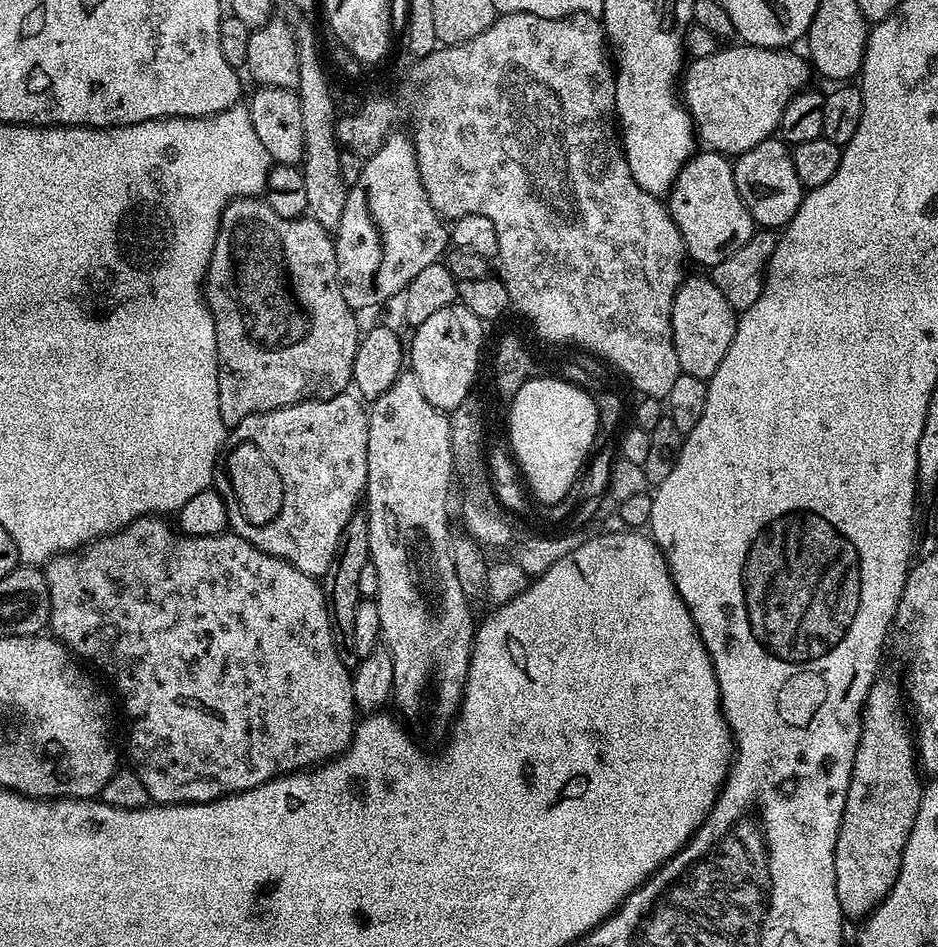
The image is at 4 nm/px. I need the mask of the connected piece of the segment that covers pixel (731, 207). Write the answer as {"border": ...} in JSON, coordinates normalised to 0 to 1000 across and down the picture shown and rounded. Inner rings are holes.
{"border":[[[743,159],[727,175],[710,208],[712,225],[727,247],[730,267],[752,281],[778,272],[787,260],[795,260],[804,244],[800,222],[791,213],[787,196],[783,196],[780,174],[781,170],[771,161]]]}

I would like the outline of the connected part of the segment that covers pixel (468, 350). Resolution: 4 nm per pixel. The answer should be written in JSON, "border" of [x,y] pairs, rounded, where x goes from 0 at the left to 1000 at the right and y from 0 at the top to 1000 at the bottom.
{"border":[[[487,319],[475,323],[475,327],[465,328],[438,352],[437,393],[439,389],[440,395],[443,396],[442,404],[450,412],[454,424],[458,424],[458,429],[480,437],[504,413],[503,404],[506,403],[507,392],[512,389],[512,366],[516,363],[516,346],[517,343],[509,334],[501,332],[501,327],[497,327],[495,321]]]}

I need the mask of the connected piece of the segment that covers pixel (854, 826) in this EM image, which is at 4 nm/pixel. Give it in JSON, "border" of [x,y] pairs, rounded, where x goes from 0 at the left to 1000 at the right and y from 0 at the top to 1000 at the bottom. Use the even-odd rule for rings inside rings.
{"border":[[[935,717],[921,738],[915,792],[889,898],[889,936],[901,968],[924,969],[949,944],[968,882],[979,864],[983,839],[980,818],[974,773],[961,723]]]}

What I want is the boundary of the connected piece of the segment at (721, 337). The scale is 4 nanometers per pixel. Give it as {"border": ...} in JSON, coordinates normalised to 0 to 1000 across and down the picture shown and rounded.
{"border":[[[735,290],[721,308],[716,324],[716,360],[726,394],[748,402],[758,399],[761,391],[765,391],[765,382],[774,378],[778,361],[783,361],[786,337],[787,331],[770,315],[770,306],[754,290]]]}

